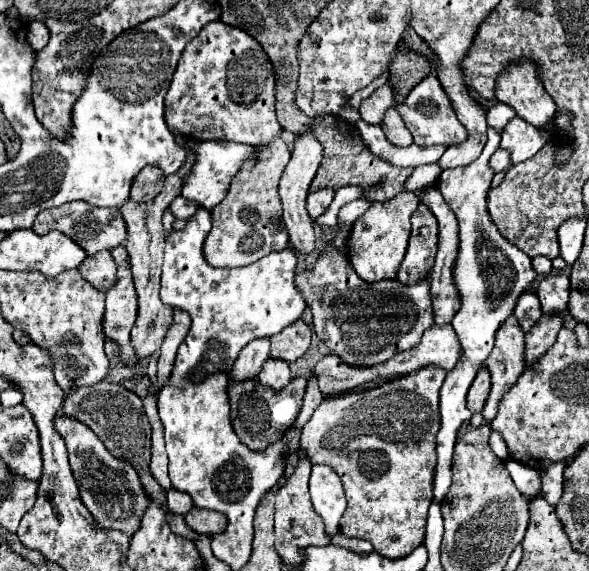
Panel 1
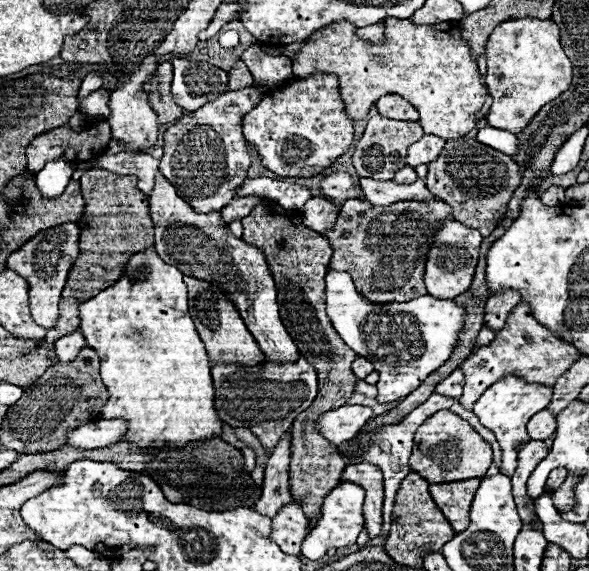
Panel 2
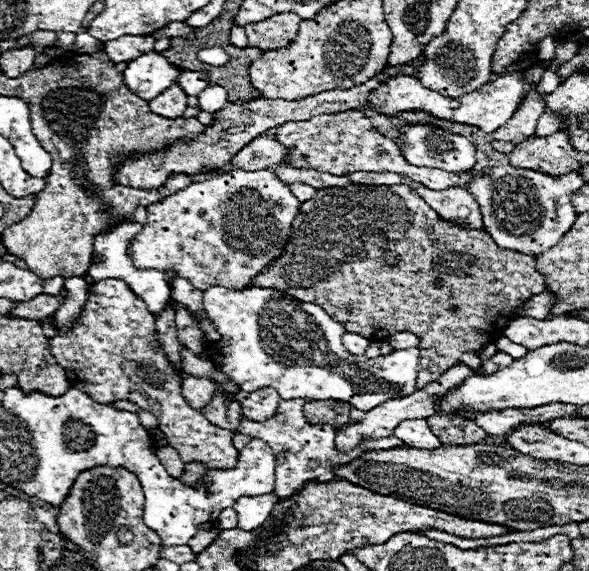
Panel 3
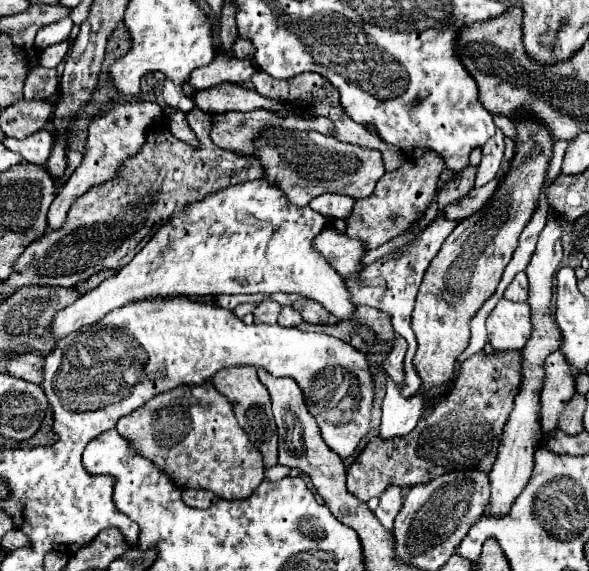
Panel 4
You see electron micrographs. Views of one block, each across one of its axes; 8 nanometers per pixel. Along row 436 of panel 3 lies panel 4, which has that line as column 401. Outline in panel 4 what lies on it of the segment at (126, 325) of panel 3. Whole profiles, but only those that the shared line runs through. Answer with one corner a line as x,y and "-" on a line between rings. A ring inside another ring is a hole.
426,152
414,164
402,164
398,170
384,174
372,196
356,200
350,218
346,220
346,234
350,238
358,238
364,242
366,250
374,250
386,244
390,238
406,232
416,220
420,220
434,200
434,192
438,188
440,174
444,170
444,162
434,152

